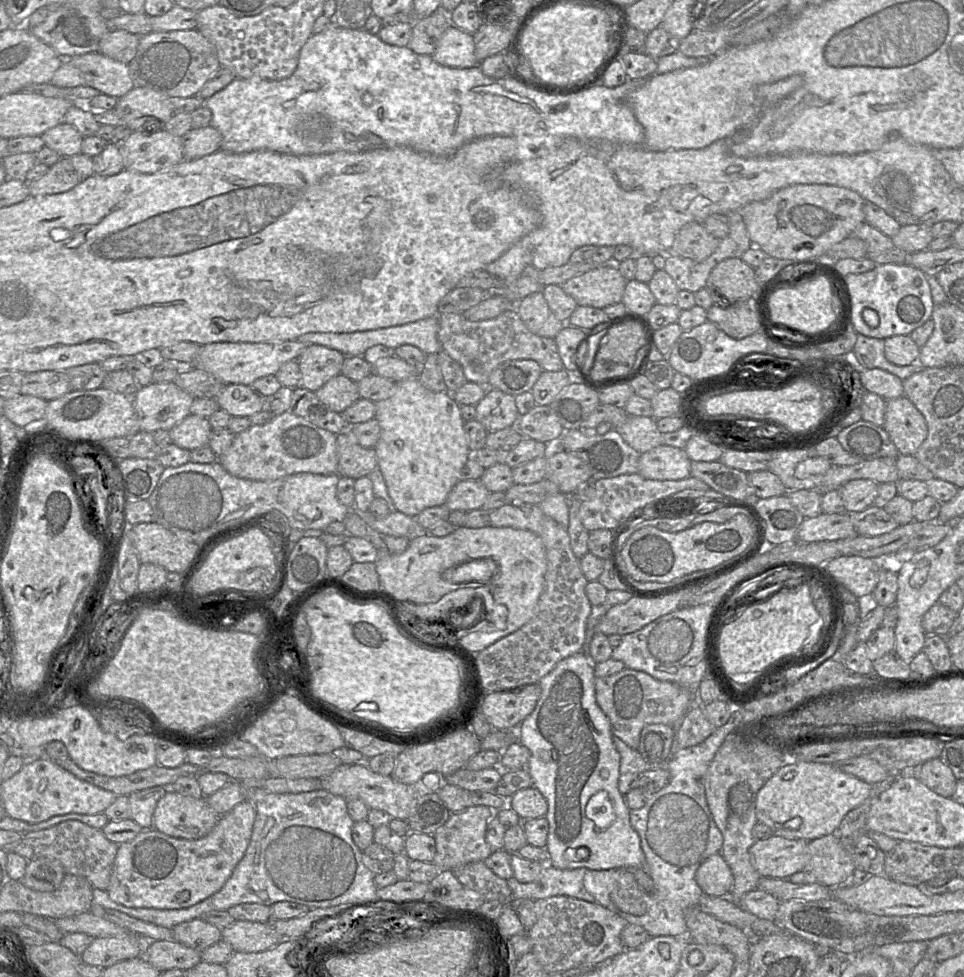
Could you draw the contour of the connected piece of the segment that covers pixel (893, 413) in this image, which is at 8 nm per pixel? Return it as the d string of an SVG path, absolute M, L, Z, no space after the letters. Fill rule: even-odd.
M905 395L886 400L882 427L901 455L914 456L928 434L924 416Z

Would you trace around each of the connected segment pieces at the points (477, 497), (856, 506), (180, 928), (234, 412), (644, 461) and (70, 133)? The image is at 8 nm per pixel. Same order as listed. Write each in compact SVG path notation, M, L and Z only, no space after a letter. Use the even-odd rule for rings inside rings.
M480 479L459 481L449 493L444 504L450 511L469 512L481 509L489 493Z
M870 479L848 481L837 489L847 513L862 512L870 507L878 494L878 483Z
M200 918L180 923L172 929L175 941L199 952L222 939L222 931L219 928Z
M228 384L224 386L224 388L218 393L216 397L210 397L210 398L215 398L215 400L218 402L219 406L221 409L225 410L227 413L229 413L231 416L241 416L241 417L249 417L259 411L262 411L265 409L265 403L264 403L264 397L260 394L258 394L250 385L243 385L243 384Z
M661 444L640 455L637 473L646 479L680 480L690 476L690 466L684 449Z
M61 123L45 131L41 136L46 147L62 157L71 157L81 153L83 136L71 124Z

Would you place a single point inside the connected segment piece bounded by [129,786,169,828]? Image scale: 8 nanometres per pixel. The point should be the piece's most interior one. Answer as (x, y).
(143, 803)

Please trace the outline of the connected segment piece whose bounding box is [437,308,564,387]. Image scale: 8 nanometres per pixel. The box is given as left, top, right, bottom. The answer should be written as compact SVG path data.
M509 308L495 318L481 321L467 320L461 313L443 313L437 316L439 321L437 337L442 350L462 366L464 375L469 382L488 387L491 372L502 363L511 360L534 360L541 366L543 371L560 371L564 368L554 338L541 337L532 333L515 308Z

